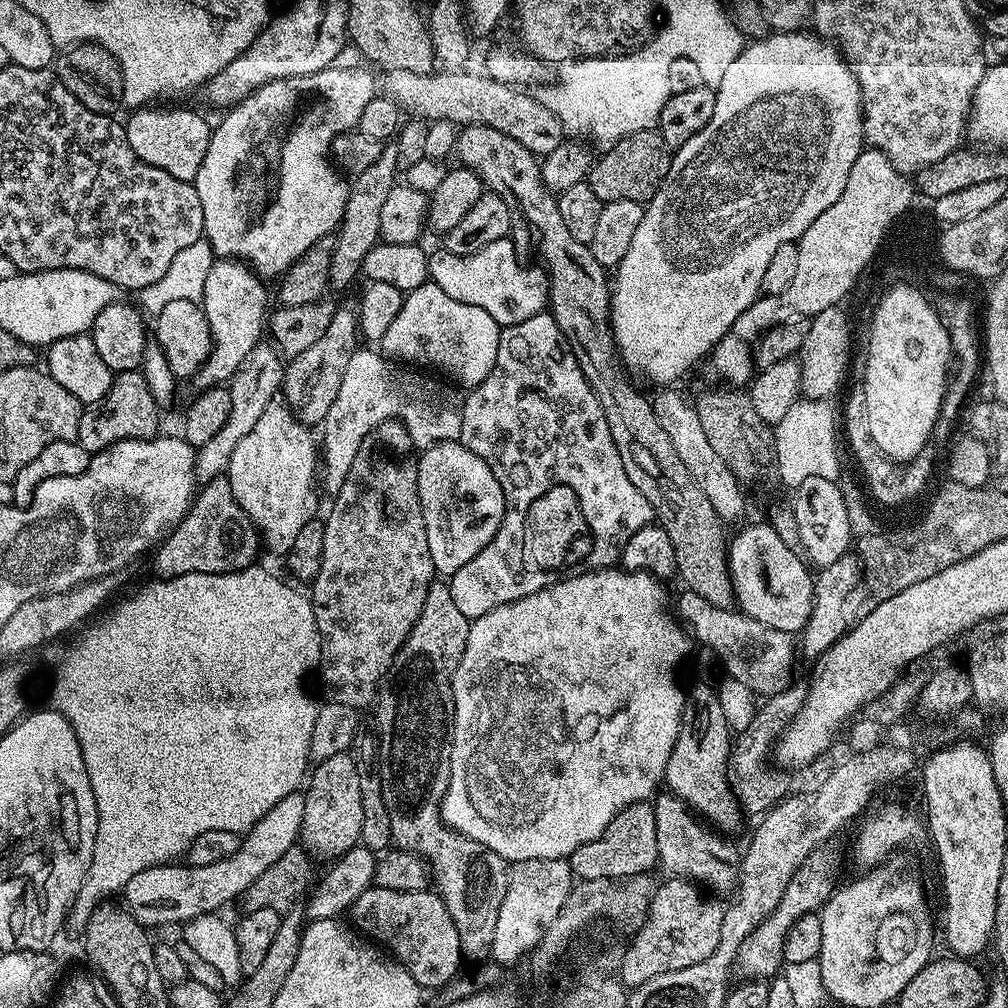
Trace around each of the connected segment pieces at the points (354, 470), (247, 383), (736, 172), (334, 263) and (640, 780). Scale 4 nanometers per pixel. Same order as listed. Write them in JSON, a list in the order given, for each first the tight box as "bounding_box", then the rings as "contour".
[{"bounding_box":[310,421,437,710],"contour":[[[388,421],[377,426],[363,439],[358,454],[354,456],[353,465],[350,466],[350,473],[342,482],[332,500],[334,500],[328,516],[324,520],[324,537],[322,538],[322,570],[318,570],[318,578],[311,581],[310,599],[314,618],[318,622],[318,634],[320,635],[320,663],[318,673],[320,680],[324,683],[324,692],[327,699],[334,704],[350,706],[357,710],[364,710],[364,707],[371,705],[376,699],[380,681],[388,673],[388,667],[394,662],[398,650],[406,642],[410,630],[418,622],[422,614],[422,606],[426,602],[426,594],[434,583],[437,575],[434,562],[430,558],[430,546],[426,542],[426,522],[422,518],[421,502],[417,492],[417,472],[413,456],[409,455],[413,449],[413,442],[408,431],[399,421]]]},{"bounding_box":[196,342,285,483],"contour":[[[260,342],[249,354],[247,361],[228,383],[230,394],[230,418],[226,425],[209,442],[197,449],[196,476],[201,483],[208,483],[214,477],[223,475],[233,456],[234,447],[253,430],[255,423],[261,418],[266,406],[273,403],[283,387],[285,365],[279,351],[269,343]]]},{"bounding_box":[608,30,865,386],"contour":[[[801,30],[798,32],[769,34],[763,40],[749,43],[745,47],[744,52],[738,54],[738,58],[734,58],[734,62],[730,62],[726,75],[722,77],[722,82],[719,88],[716,89],[714,118],[710,118],[710,122],[706,122],[706,126],[702,130],[698,130],[698,134],[694,134],[694,138],[690,138],[690,142],[686,142],[681,148],[675,149],[668,166],[666,178],[660,184],[660,189],[652,195],[652,199],[647,201],[642,222],[638,222],[638,231],[634,233],[634,239],[630,241],[630,250],[626,250],[626,258],[622,258],[622,262],[617,264],[614,269],[614,279],[610,284],[610,303],[608,305],[608,319],[612,328],[612,340],[616,344],[619,359],[622,361],[625,369],[632,374],[637,372],[640,376],[649,376],[654,383],[658,384],[656,386],[675,385],[676,383],[674,382],[679,376],[686,375],[692,366],[698,363],[703,356],[705,359],[711,353],[718,341],[732,329],[736,319],[761,295],[760,287],[762,286],[762,277],[766,270],[766,265],[769,264],[770,257],[778,251],[778,246],[796,244],[800,237],[806,234],[806,230],[810,230],[810,222],[814,222],[814,218],[818,218],[818,214],[822,214],[822,210],[828,210],[830,206],[834,206],[834,202],[838,200],[838,194],[842,194],[842,190],[846,190],[846,178],[850,178],[850,166],[854,166],[854,162],[860,157],[862,145],[865,143],[864,99],[860,97],[860,87],[856,81],[855,74],[852,72],[852,65],[844,59],[840,49],[831,43],[825,42],[819,35],[811,34],[812,36],[807,36],[806,33],[807,31]]]},{"bounding_box":[329,146,397,289],"contour":[[[392,146],[381,147],[380,157],[374,166],[362,170],[362,174],[351,177],[348,184],[348,201],[344,207],[344,217],[340,220],[334,258],[330,258],[329,285],[333,289],[346,288],[361,275],[363,259],[380,240],[378,214],[386,202],[386,194],[390,194],[393,184],[397,183],[396,150]]]},{"bounding_box":[440,566,694,862],"contour":[[[620,566],[580,570],[557,580],[549,588],[498,606],[469,623],[466,650],[452,675],[450,717],[451,735],[457,745],[464,744],[464,752],[468,755],[468,765],[464,768],[464,792],[468,795],[468,804],[460,804],[460,772],[456,771],[460,768],[460,752],[456,750],[450,754],[450,766],[454,770],[448,779],[444,801],[440,803],[440,816],[452,831],[461,832],[474,842],[482,842],[482,846],[494,850],[494,854],[509,862],[542,858],[565,859],[574,850],[578,850],[578,846],[598,838],[624,807],[647,801],[661,787],[664,771],[678,738],[680,718],[684,710],[686,692],[683,687],[680,689],[676,671],[687,656],[689,659],[694,644],[679,619],[669,609],[669,613],[664,609],[667,604],[669,607],[670,596],[668,600],[660,584],[663,583],[648,572],[629,572]]]}]

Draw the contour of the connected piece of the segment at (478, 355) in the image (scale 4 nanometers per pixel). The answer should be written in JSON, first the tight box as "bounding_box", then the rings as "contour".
{"bounding_box":[382,282,501,390],"contour":[[[427,282],[405,295],[402,310],[398,310],[398,318],[394,318],[394,322],[386,329],[382,352],[385,357],[408,366],[429,364],[432,368],[441,368],[442,371],[448,372],[449,381],[455,382],[461,389],[471,390],[488,377],[490,370],[494,370],[501,327],[498,322],[494,322],[494,318],[490,318],[490,314],[486,314],[486,310],[470,306],[470,302],[458,302],[456,298],[450,298],[437,284]]]}

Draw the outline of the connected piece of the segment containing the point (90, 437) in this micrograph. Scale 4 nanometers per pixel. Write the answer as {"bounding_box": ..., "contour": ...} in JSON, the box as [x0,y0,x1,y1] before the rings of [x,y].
{"bounding_box":[75,371,161,454],"contour":[[[143,371],[117,372],[102,399],[85,407],[75,441],[89,454],[95,454],[123,440],[150,440],[161,431],[159,411],[156,399],[150,394],[150,386],[146,386]]]}

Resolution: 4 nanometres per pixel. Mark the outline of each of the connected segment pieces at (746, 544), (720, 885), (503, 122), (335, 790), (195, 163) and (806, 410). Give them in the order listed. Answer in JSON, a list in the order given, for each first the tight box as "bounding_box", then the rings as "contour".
[{"bounding_box":[728,524,814,634],"contour":[[[748,524],[736,537],[733,535],[728,545],[728,566],[735,603],[745,616],[789,634],[803,630],[812,609],[814,576],[808,573],[809,565],[785,547],[772,525]]]},{"bounding_box":[651,791,741,893],"contour":[[[661,791],[651,801],[651,806],[654,812],[654,834],[656,835],[658,860],[662,866],[664,863],[668,874],[695,882],[704,890],[709,888],[712,892],[731,893],[740,879],[741,853],[735,852],[723,840],[725,837],[717,834],[711,827],[703,828],[698,822],[700,820],[690,811],[689,806],[673,792]]]},{"bounding_box":[382,69,566,158],"contour":[[[387,69],[382,80],[383,95],[390,97],[405,113],[425,121],[451,120],[457,126],[490,126],[526,146],[533,156],[543,158],[565,143],[566,133],[547,103],[527,96],[527,91],[500,78],[460,76],[464,74],[414,74],[410,70]]]},{"bounding_box":[299,752,362,862],"contour":[[[343,752],[319,761],[311,769],[307,788],[299,843],[309,857],[321,856],[326,862],[335,861],[359,845],[362,834],[362,786],[358,786],[355,759]]]},{"bounding_box":[124,106,213,181],"contour":[[[145,106],[133,111],[124,124],[124,133],[130,142],[130,150],[142,158],[150,166],[158,166],[158,170],[166,170],[179,180],[195,181],[198,170],[202,166],[202,158],[206,158],[206,146],[210,146],[213,125],[208,124],[204,116],[191,112],[188,108],[154,108]]]},{"bounding_box":[774,399,842,488],"contour":[[[801,399],[790,408],[781,422],[774,426],[776,474],[789,486],[795,488],[812,477],[837,481],[842,471],[836,448],[838,414],[828,400]]]}]

